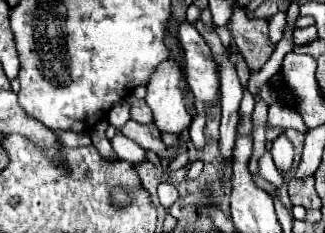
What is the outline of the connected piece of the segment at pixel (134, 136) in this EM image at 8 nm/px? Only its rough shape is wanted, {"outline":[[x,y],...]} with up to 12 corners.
{"outline":[[130,119],[122,134],[142,148],[172,160],[176,146],[162,144],[154,123],[140,124]]}

